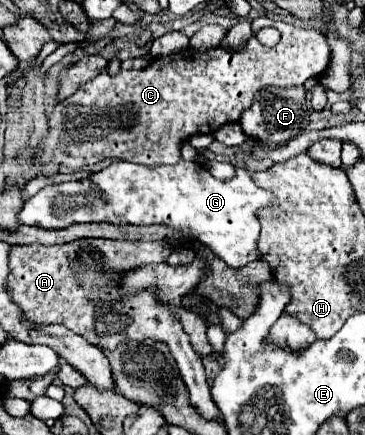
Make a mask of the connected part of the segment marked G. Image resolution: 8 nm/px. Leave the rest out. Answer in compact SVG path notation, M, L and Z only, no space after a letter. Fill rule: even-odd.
M246 149L236 151L236 175L228 181L218 181L210 175L210 171L202 165L196 165L192 161L178 161L176 165L138 165L130 161L116 161L110 167L94 173L88 179L78 181L66 181L60 185L48 185L42 191L38 191L34 197L30 197L20 215L18 221L22 225L36 225L42 229L64 229L74 223L112 223L112 225L164 225L174 229L176 233L190 237L192 241L200 241L202 245L208 245L208 249L220 257L226 265L238 269L250 263L250 257L256 255L256 243L260 235L260 221L258 211L264 207L270 207L276 199L274 193L268 189L258 187L250 171L246 169L246 159L252 153Z

